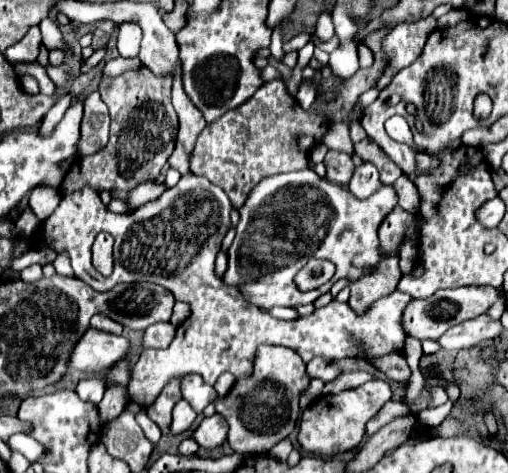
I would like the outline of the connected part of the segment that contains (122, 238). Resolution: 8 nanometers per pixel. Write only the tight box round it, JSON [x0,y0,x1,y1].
[45,173,411,407]

